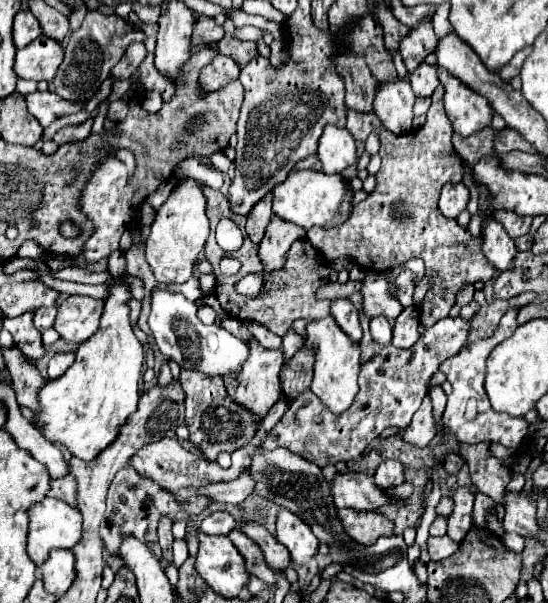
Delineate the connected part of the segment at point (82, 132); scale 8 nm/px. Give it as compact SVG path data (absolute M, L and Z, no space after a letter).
M86 120L84 124L80 126L74 126L74 128L62 128L58 130L52 140L58 142L58 144L68 144L68 142L80 142L80 140L86 140L90 136L90 128L92 128L92 120Z

